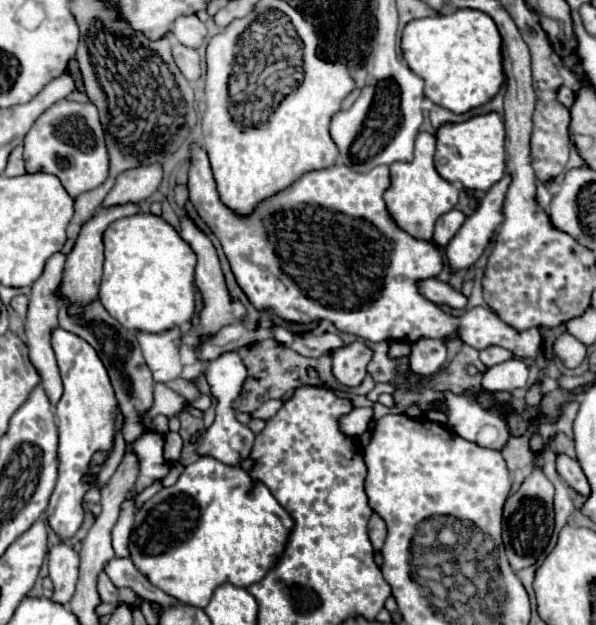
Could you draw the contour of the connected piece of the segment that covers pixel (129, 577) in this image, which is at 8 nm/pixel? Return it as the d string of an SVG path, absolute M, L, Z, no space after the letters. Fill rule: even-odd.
M113 558L107 568L105 568L105 574L111 578L111 582L117 586L117 588L133 588L137 592L137 596L145 596L147 600L159 600L161 606L169 608L169 606L177 606L179 600L165 594L163 590L157 590L135 566L129 558Z

